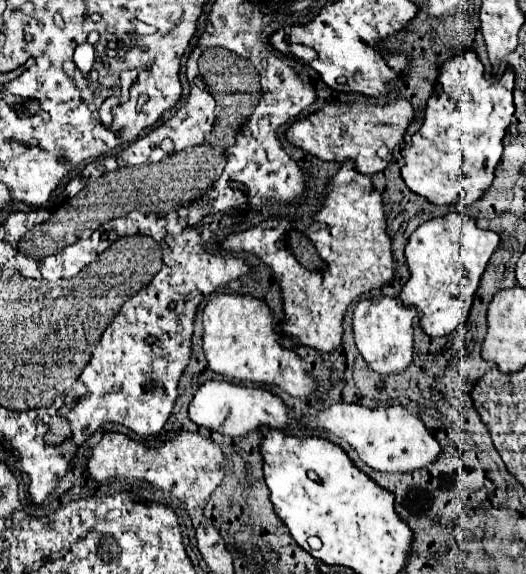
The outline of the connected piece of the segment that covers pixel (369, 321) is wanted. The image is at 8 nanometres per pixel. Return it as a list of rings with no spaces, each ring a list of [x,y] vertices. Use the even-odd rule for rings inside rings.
[[[375,296],[361,300],[353,310],[353,334],[359,352],[371,370],[379,374],[393,374],[407,368],[413,358],[413,318],[415,306],[405,306],[391,296]]]

